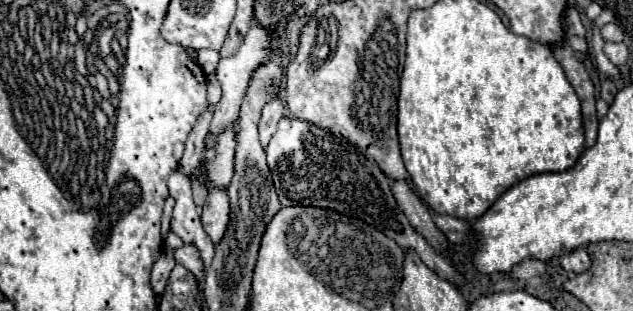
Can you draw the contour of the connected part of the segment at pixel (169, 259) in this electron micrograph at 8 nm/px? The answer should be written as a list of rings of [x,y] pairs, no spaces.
[[[164,250],[162,256],[156,260],[156,264],[152,268],[152,280],[150,280],[150,284],[152,284],[152,290],[156,294],[162,294],[164,292],[166,282],[170,278],[170,272],[172,272],[174,266],[176,266],[176,260],[174,260],[172,252],[170,250]]]

